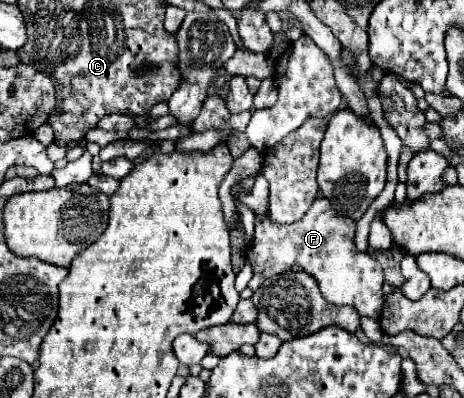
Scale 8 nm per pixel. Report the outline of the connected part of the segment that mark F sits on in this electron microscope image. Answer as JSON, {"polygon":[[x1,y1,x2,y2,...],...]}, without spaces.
{"polygon":[[324,196,316,198,304,218,294,224,280,226,274,224,270,218,256,222,256,234,246,254,254,268,254,276,248,286,256,290,270,276,288,272,294,264,300,264,304,272,312,274,318,280,320,290,330,304,348,304,354,306,360,316,370,316,378,320,384,304,384,274,380,264,370,254,356,250,354,230,354,220,344,220,342,216,336,216,336,210,328,200,324,200]]}

